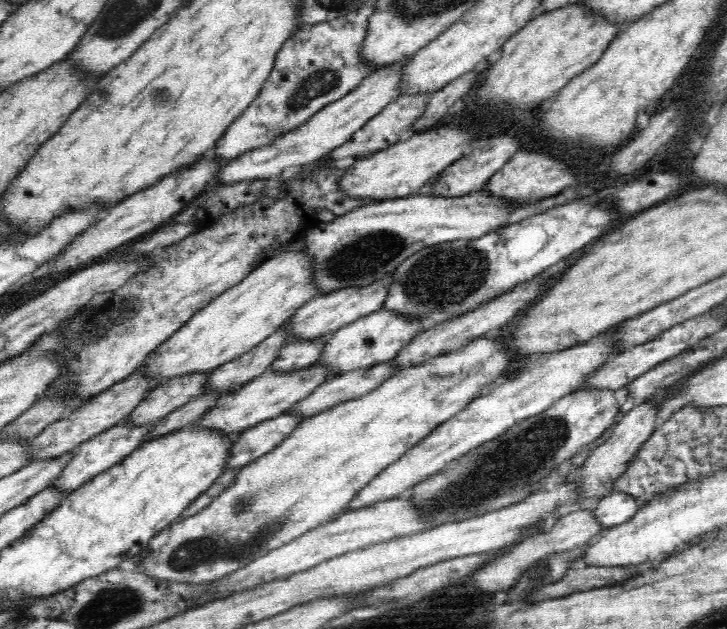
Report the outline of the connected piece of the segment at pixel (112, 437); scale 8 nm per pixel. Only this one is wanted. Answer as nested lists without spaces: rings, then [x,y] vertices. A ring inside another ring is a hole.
[[[123,421],[117,425],[111,426],[108,430],[97,434],[90,440],[79,444],[73,456],[68,460],[69,463],[64,468],[64,471],[56,480],[53,481],[52,487],[58,489],[62,494],[71,493],[76,490],[81,484],[88,482],[93,476],[108,470],[117,462],[124,460],[133,450],[136,450],[144,440],[144,436],[148,434],[152,426],[146,427],[144,425],[130,425]]]

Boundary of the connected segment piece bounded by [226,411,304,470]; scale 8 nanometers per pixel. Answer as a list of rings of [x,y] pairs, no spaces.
[[[286,411],[280,416],[259,422],[256,426],[246,429],[236,437],[232,444],[226,470],[228,467],[245,467],[250,462],[264,456],[278,446],[303,419],[300,415]]]

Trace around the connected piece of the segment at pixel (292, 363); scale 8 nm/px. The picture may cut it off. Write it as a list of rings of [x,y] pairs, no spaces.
[[[326,337],[296,339],[288,342],[272,363],[273,371],[290,372],[308,368],[318,361],[324,350]]]

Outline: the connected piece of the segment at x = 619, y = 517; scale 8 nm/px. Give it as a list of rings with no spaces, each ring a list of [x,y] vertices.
[[[612,491],[599,500],[596,508],[594,508],[594,515],[596,515],[596,519],[605,530],[630,520],[638,512],[640,506],[641,501],[630,494]]]

